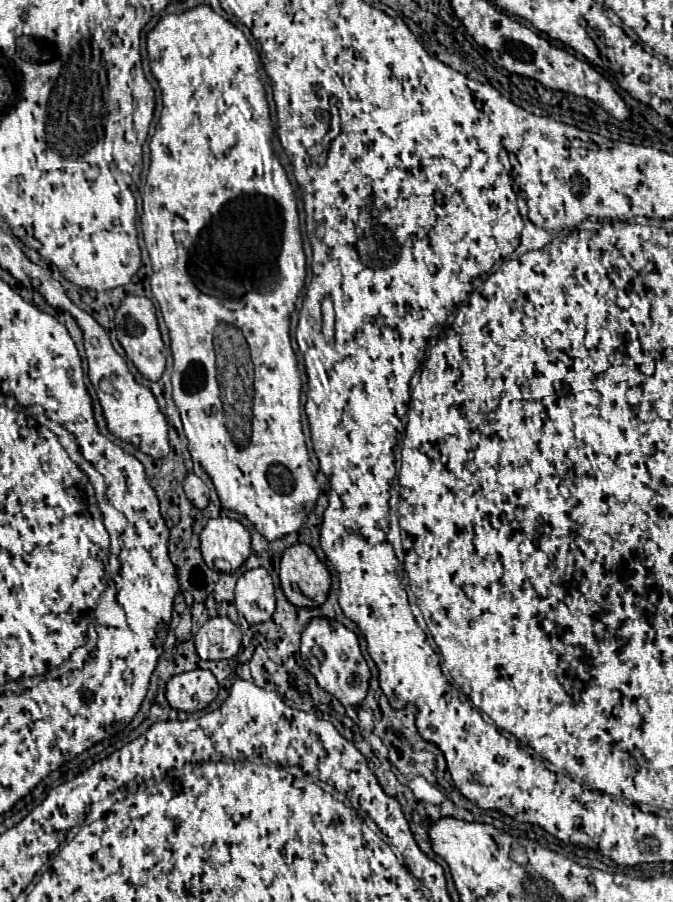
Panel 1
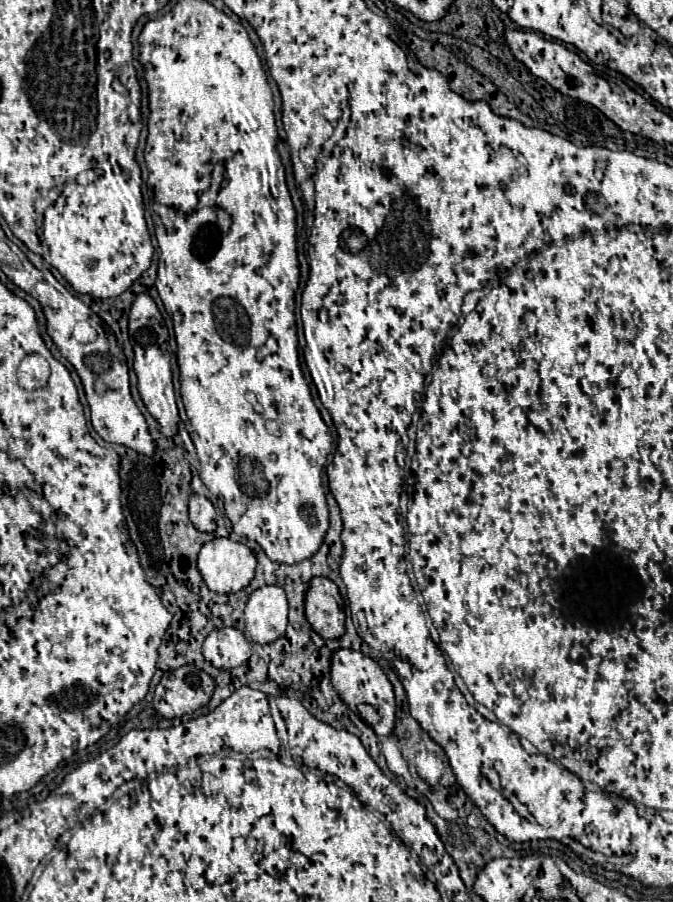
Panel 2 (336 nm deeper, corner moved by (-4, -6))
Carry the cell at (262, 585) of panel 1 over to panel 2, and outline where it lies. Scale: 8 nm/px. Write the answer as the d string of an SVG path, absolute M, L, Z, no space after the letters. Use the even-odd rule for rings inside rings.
M263 586L249 596L245 606L247 634L257 644L269 644L285 634L287 598L281 586Z

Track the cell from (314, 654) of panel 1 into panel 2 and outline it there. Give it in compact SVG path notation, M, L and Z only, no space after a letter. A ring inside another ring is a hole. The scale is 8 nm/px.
M339 648L333 654L331 660L331 682L335 686L335 690L339 692L339 696L343 698L343 702L351 708L357 710L359 704L371 704L379 714L381 714L381 724L375 726L375 734L379 738L391 736L393 726L395 726L395 712L397 712L397 704L395 704L395 694L393 694L393 686L387 680L383 668L371 660L369 656L363 656L361 652L353 652L353 650L345 650Z

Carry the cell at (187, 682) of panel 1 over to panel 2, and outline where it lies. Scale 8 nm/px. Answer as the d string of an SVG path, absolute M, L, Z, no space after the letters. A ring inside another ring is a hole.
M181 666L177 670L165 674L155 688L153 708L163 718L177 718L185 714L193 714L203 708L215 688L213 678L197 666Z

